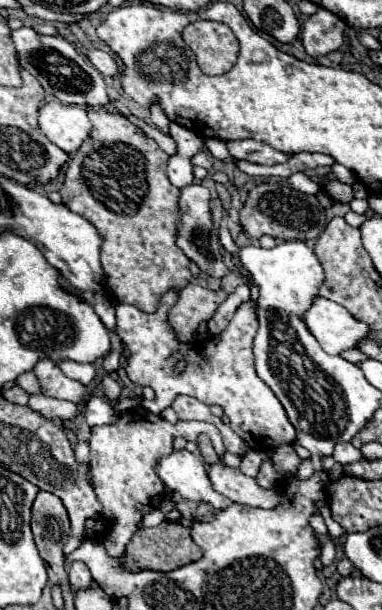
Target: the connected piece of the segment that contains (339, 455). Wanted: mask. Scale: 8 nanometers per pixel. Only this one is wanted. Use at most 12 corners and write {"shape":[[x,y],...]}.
{"shape":[[337,443],[333,459],[337,463],[357,463],[363,453],[351,443]]}

